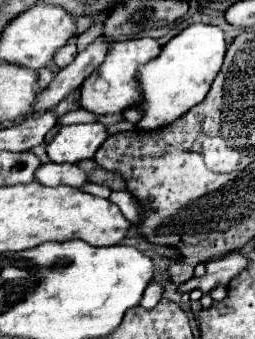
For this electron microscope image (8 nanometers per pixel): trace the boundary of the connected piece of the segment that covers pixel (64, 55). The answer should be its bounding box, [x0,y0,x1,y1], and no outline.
[54,42,76,68]

